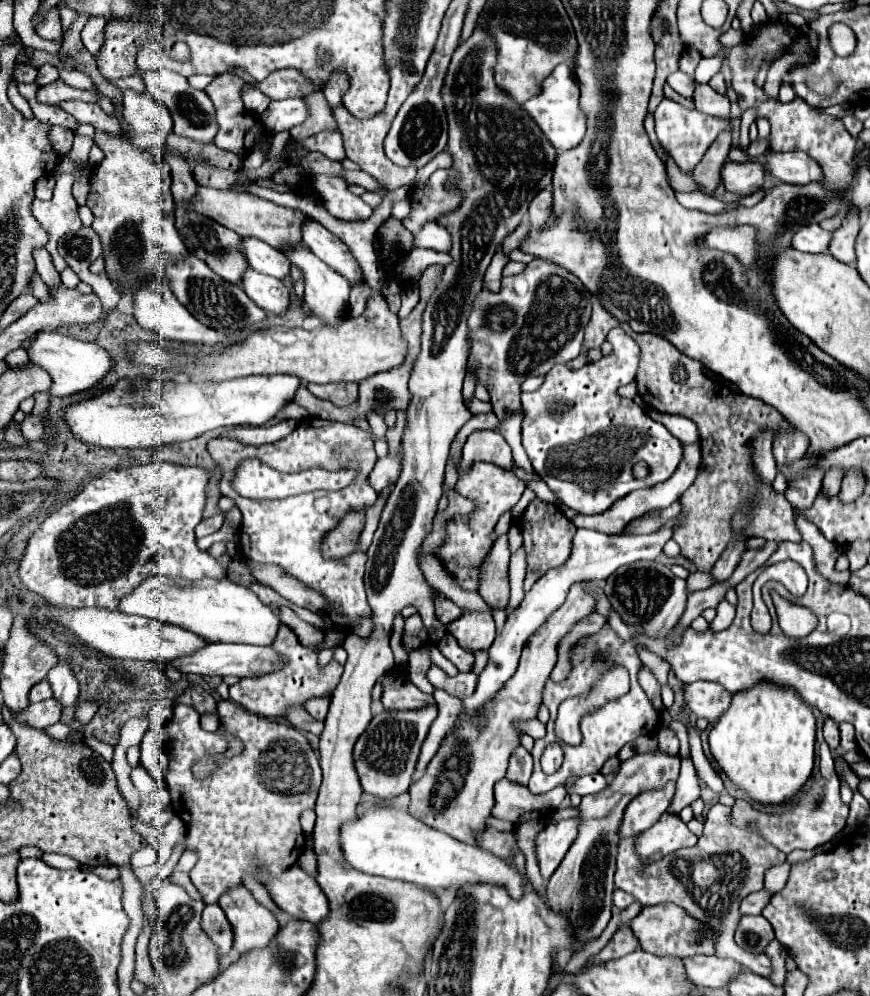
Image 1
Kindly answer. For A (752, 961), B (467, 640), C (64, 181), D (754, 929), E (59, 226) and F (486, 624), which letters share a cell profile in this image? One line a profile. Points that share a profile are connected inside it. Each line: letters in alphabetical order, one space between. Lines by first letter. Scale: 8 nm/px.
A
B F
C E
D

